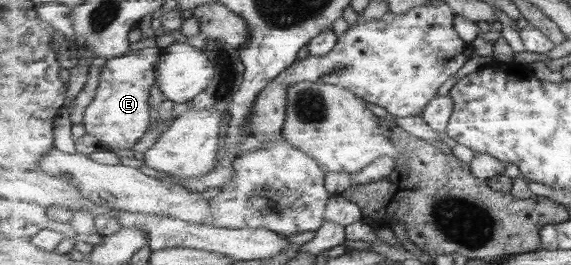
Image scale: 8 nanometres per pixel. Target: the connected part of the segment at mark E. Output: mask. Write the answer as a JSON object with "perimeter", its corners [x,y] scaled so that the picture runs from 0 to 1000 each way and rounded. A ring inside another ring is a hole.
{"perimeter":[[[282,166],[186,230],[168,358],[151,408],[145,442],[152,506],[170,521],[170,562],[229,566],[247,528],[247,513],[264,483],[263,340],[273,313],[270,257],[277,242],[280,204]]]}

